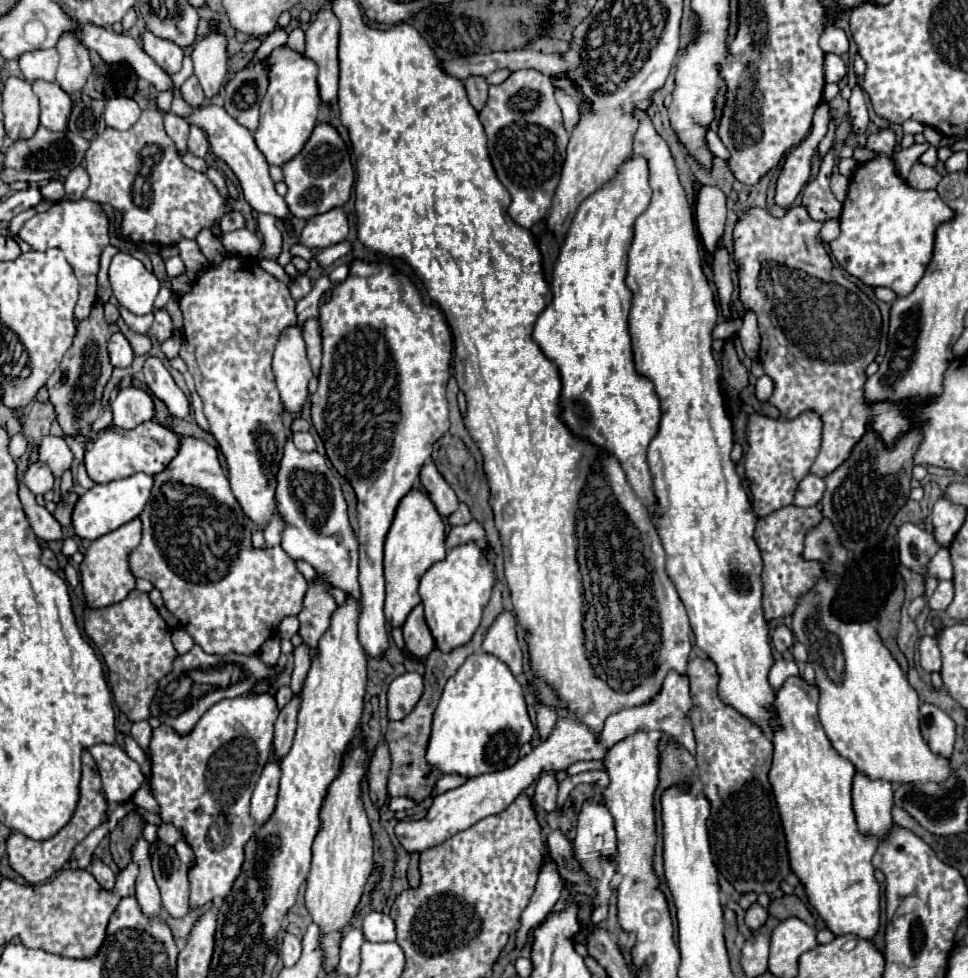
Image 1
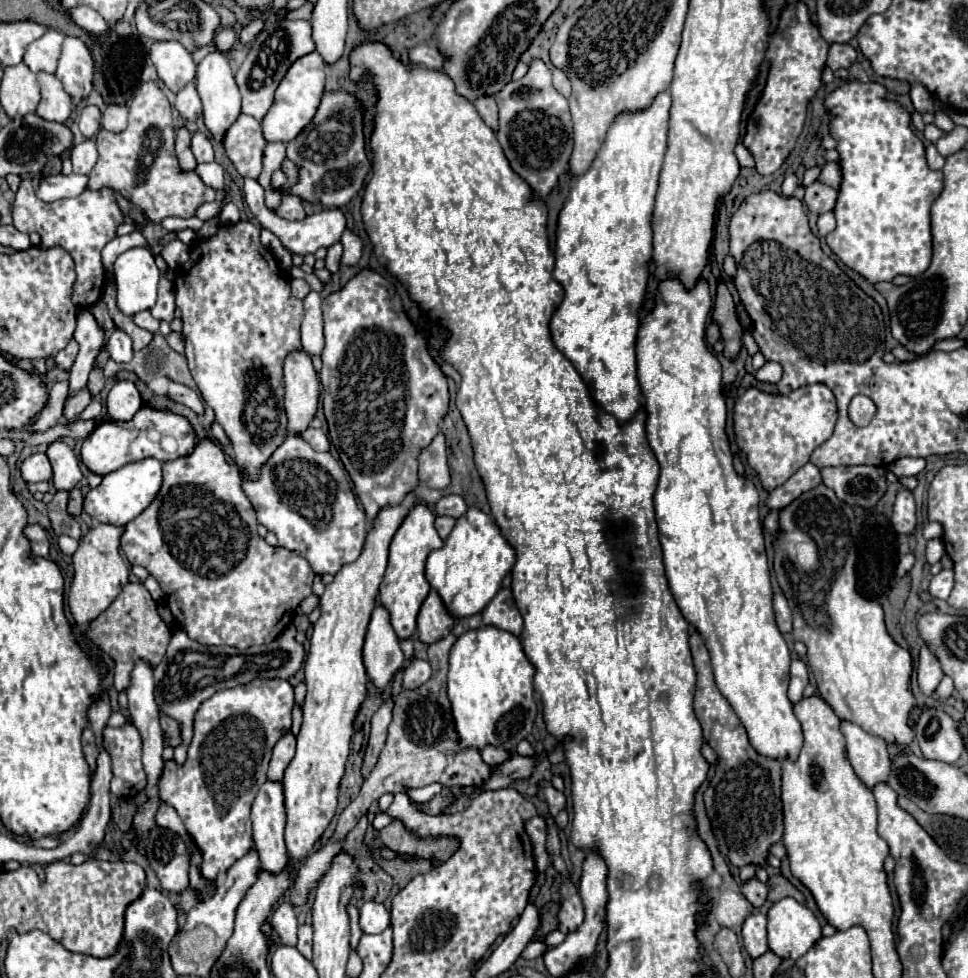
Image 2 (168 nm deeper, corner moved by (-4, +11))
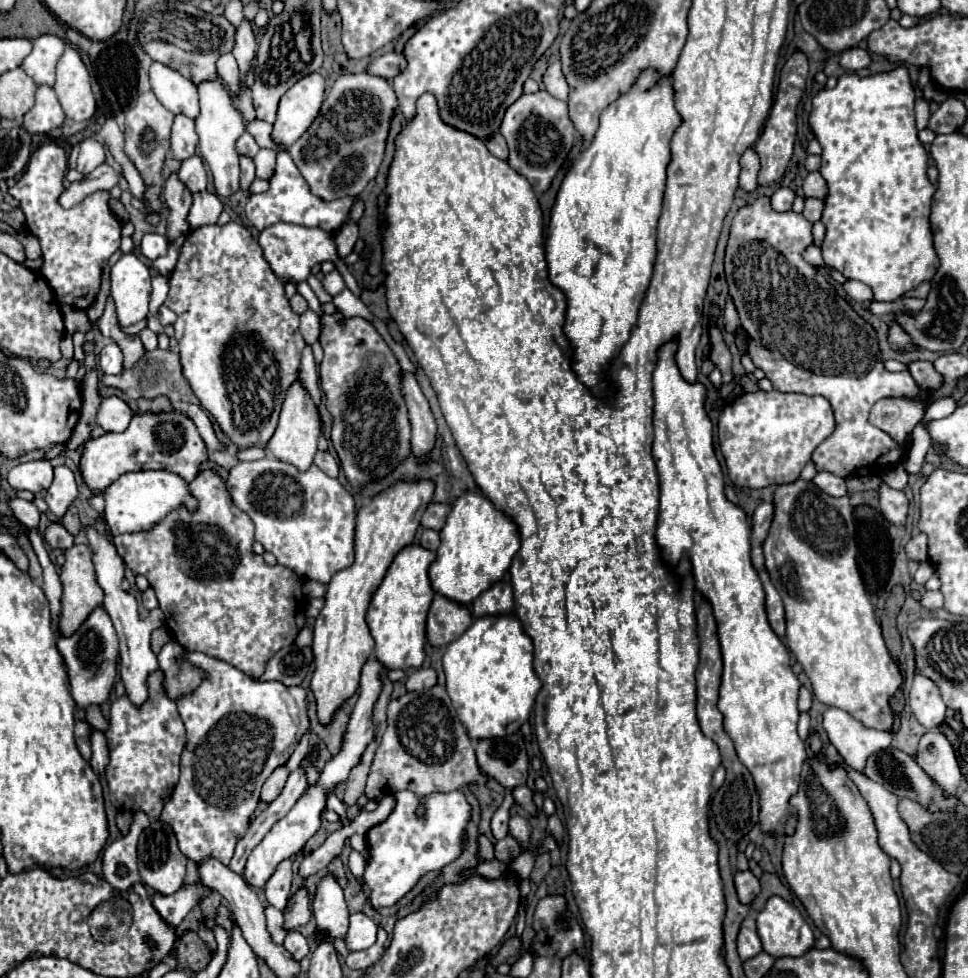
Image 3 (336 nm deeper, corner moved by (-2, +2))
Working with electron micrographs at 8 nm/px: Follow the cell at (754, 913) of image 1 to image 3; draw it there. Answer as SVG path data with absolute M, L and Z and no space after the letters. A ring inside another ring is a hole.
M737 871L735 873L735 889L739 895L739 901L749 905L761 891L759 879L751 871Z

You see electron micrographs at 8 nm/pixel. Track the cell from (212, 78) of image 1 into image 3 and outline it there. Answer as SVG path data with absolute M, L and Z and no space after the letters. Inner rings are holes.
M221 79L201 83L199 101L201 101L201 113L195 119L195 125L197 125L197 135L199 135L201 157L207 161L211 169L215 193L219 197L231 197L235 191L241 189L239 187L239 153L235 149L235 141L245 133L245 125L243 125L241 115L233 107L233 101L227 89L223 87Z

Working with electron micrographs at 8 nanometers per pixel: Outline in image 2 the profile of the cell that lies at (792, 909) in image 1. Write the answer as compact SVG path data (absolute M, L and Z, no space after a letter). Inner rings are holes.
M781 874L779 876L771 876L769 882L767 882L767 886L769 886L769 898L767 898L769 902L779 902L779 900L791 896L797 902L805 904L805 896L787 878L783 878Z

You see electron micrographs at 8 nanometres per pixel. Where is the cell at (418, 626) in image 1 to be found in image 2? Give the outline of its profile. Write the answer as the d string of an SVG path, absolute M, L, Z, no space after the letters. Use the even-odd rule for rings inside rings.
M431 590L417 616L419 640L425 644L433 644L433 642L441 640L443 636L447 636L449 630L453 628L453 624L455 624L455 618L445 610L437 592Z

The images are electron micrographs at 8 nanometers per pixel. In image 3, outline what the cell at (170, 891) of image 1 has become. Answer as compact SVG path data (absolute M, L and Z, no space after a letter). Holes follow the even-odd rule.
M151 821L151 825L141 833L139 843L137 843L137 855L139 855L139 873L141 873L141 881L163 893L163 895L171 895L175 893L185 879L185 863L187 857L179 851L175 833L169 825L163 825L161 821Z

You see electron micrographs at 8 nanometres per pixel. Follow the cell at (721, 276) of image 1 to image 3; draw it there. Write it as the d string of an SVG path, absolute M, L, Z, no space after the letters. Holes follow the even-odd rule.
M711 327L711 361L713 365L723 373L723 383L729 383L733 379L731 375L731 353L721 337L721 331L717 327Z

